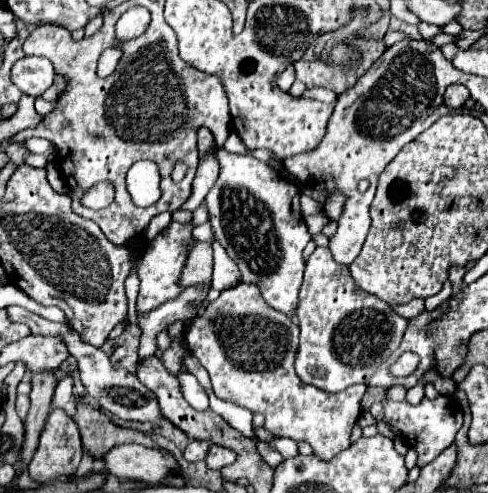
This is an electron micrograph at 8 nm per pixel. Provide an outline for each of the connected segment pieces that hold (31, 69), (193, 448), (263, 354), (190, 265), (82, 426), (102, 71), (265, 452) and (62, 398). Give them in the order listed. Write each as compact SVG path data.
M23 57L11 67L11 81L31 97L43 95L43 91L53 85L53 79L53 65L45 57Z
M189 441L183 457L187 461L203 461L207 455L207 449L209 449L209 443L205 443L205 441Z
M237 283L235 287L221 291L219 299L207 303L205 311L199 313L199 317L193 321L193 327L185 329L185 335L183 335L183 337L185 337L185 341L187 341L187 347L189 347L191 355L195 355L195 357L199 359L199 363L209 371L209 377L211 377L215 395L217 395L219 399L223 399L223 401L237 403L237 405L241 405L241 407L253 411L253 413L263 413L263 415L265 415L265 429L269 429L271 433L275 433L275 435L279 435L279 437L289 437L289 439L293 439L293 441L307 441L307 443L313 447L315 455L317 455L319 459L323 459L323 461L333 459L339 451L343 451L343 449L347 449L347 447L351 445L351 441L349 441L351 429L353 429L353 425L357 423L357 419L359 419L362 414L361 400L363 399L367 387L365 385L353 385L353 387L347 387L345 391L339 391L339 393L327 393L327 391L321 391L321 389L317 389L317 387L313 387L313 385L303 385L301 379L297 377L295 369L293 369L293 361L295 361L295 353L297 353L297 343L299 343L299 327L295 325L295 321L293 321L291 317L287 317L285 313L275 311L273 307L267 305L267 303L261 299L261 293L257 291L257 285Z
M195 241L188 248L187 263L181 273L181 285L209 285L213 273L213 251L209 243Z
M77 401L77 415L75 415L77 427L81 431L83 447L95 457L101 459L109 449L113 449L119 443L139 443L151 449L159 449L159 445L151 439L147 433L121 429L113 425L107 415L91 405L85 405Z
M109 47L109 49L105 49L105 51L101 53L101 57L99 57L99 69L97 69L97 75L99 75L99 77L111 75L111 73L115 71L115 67L117 67L121 55L123 55L121 47Z
M259 443L259 453L261 453L261 457L275 469L279 463L283 463L285 459L283 459L283 455L279 453L279 451L275 451L269 443Z
M70 376L64 377L56 385L53 405L55 408L63 409L72 419L74 419L76 402L73 397L73 379Z

